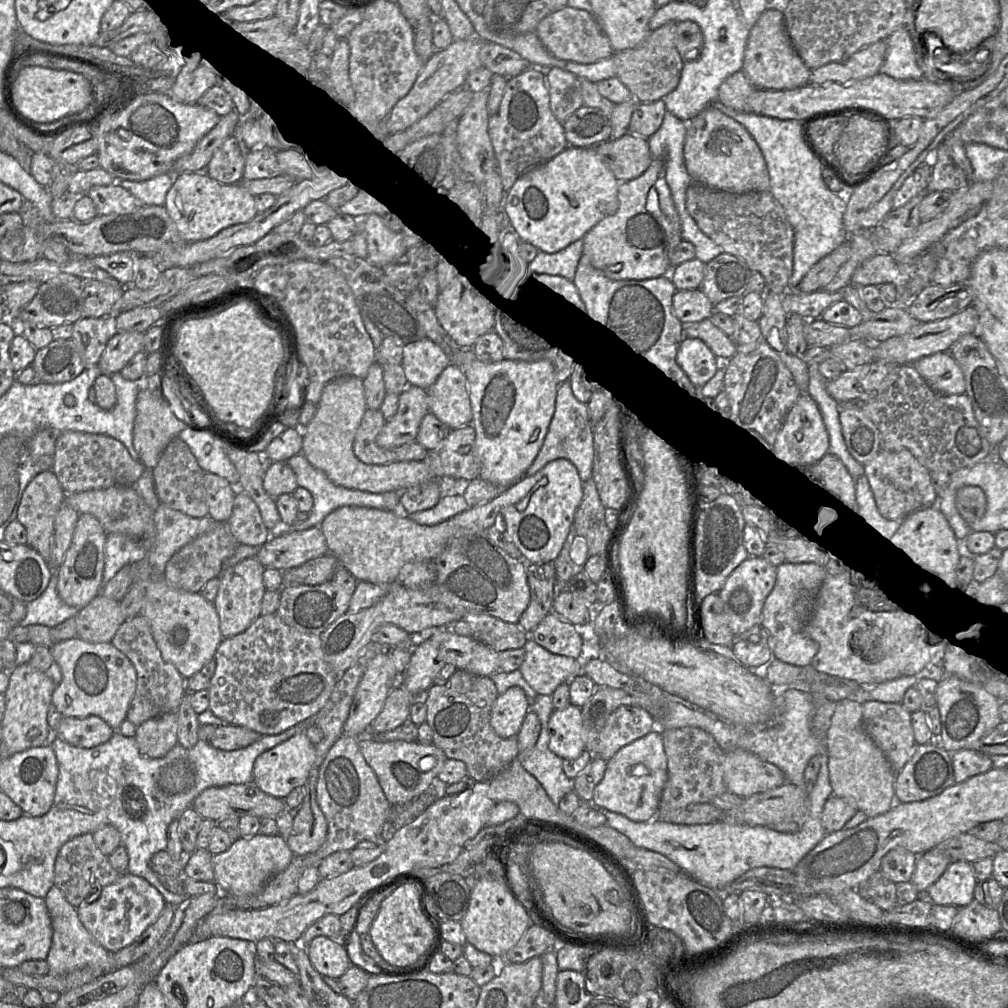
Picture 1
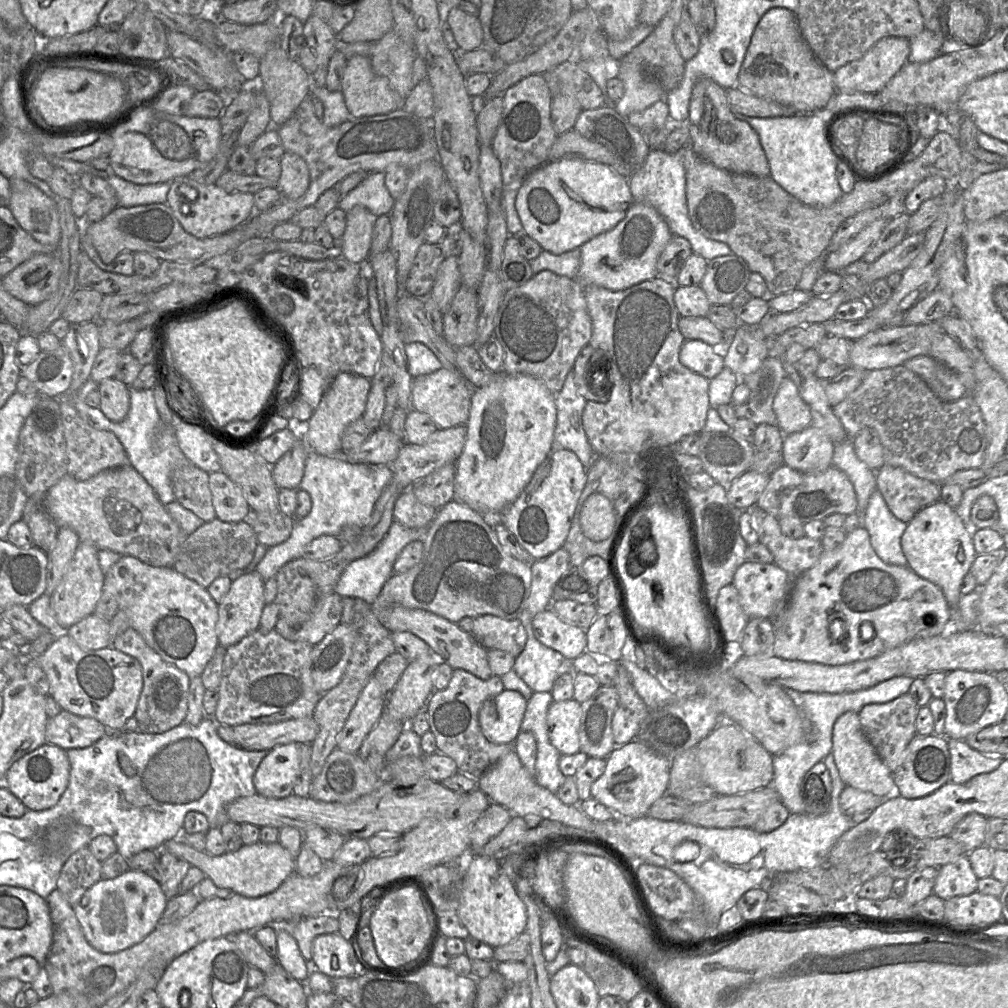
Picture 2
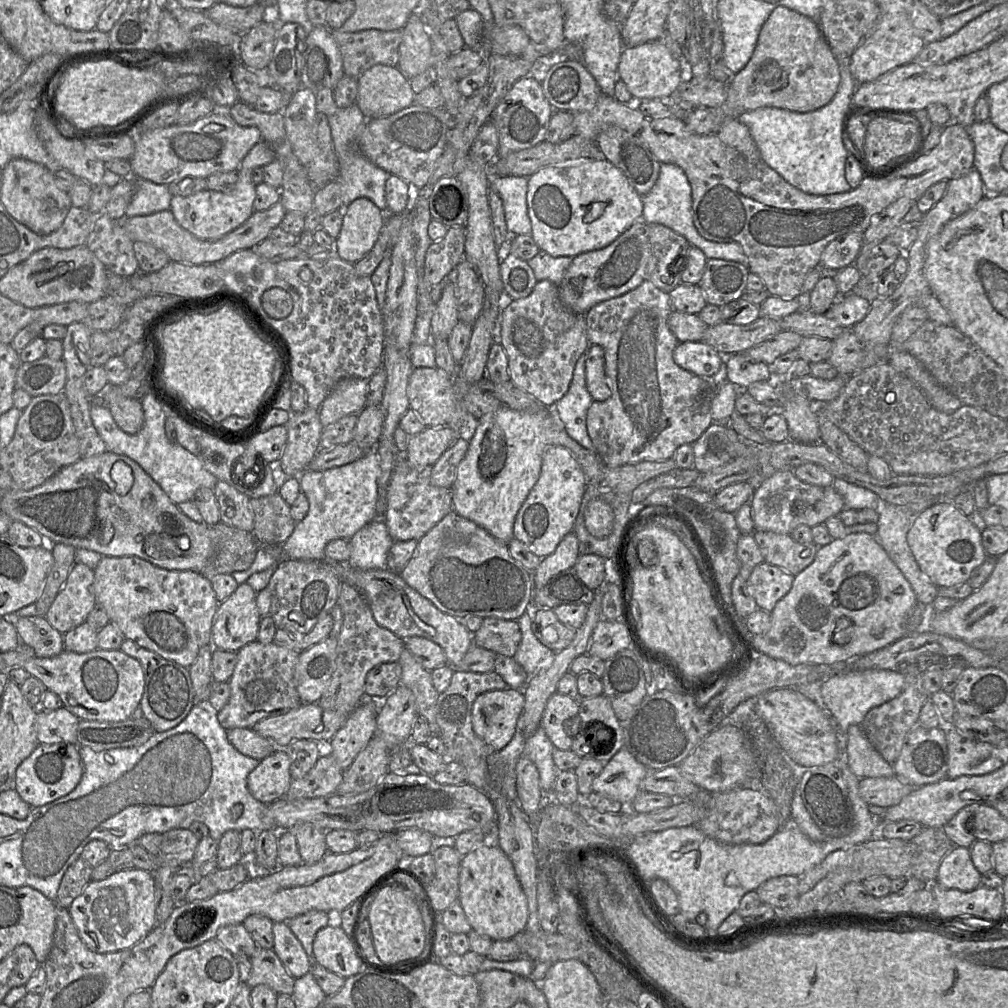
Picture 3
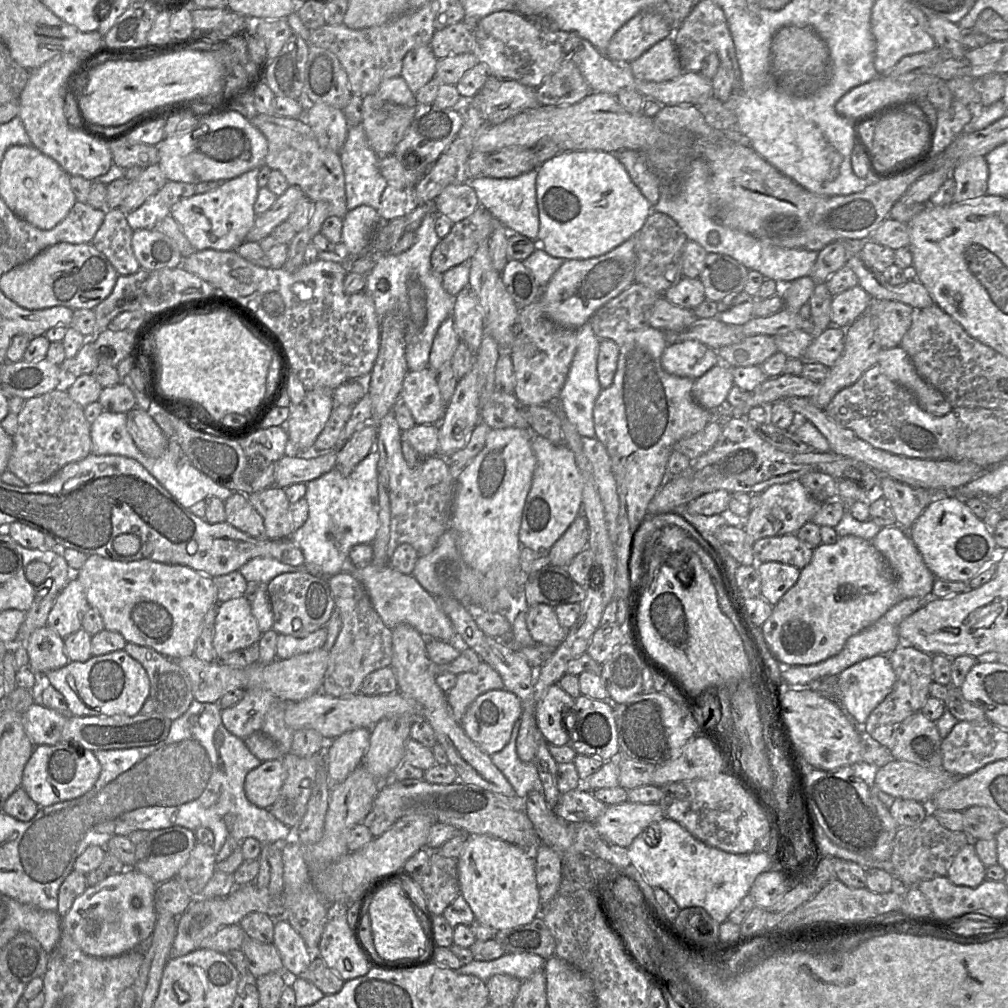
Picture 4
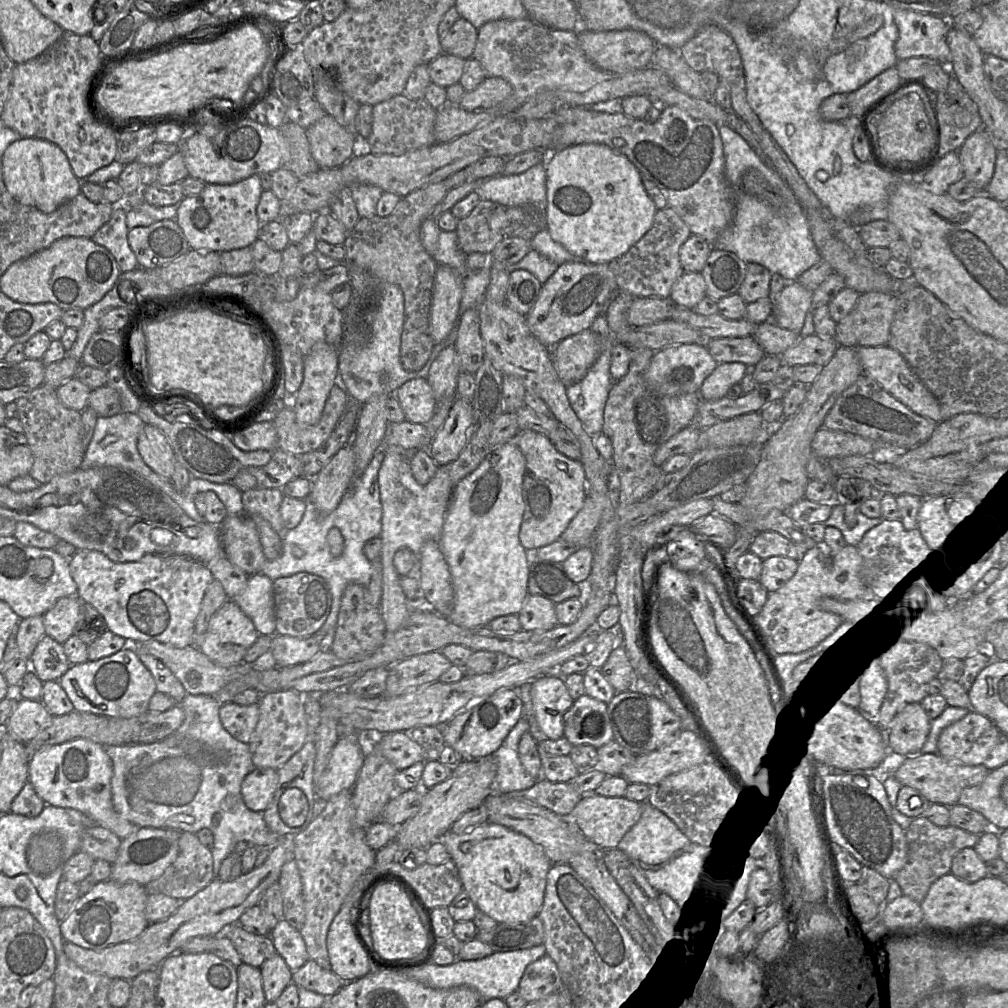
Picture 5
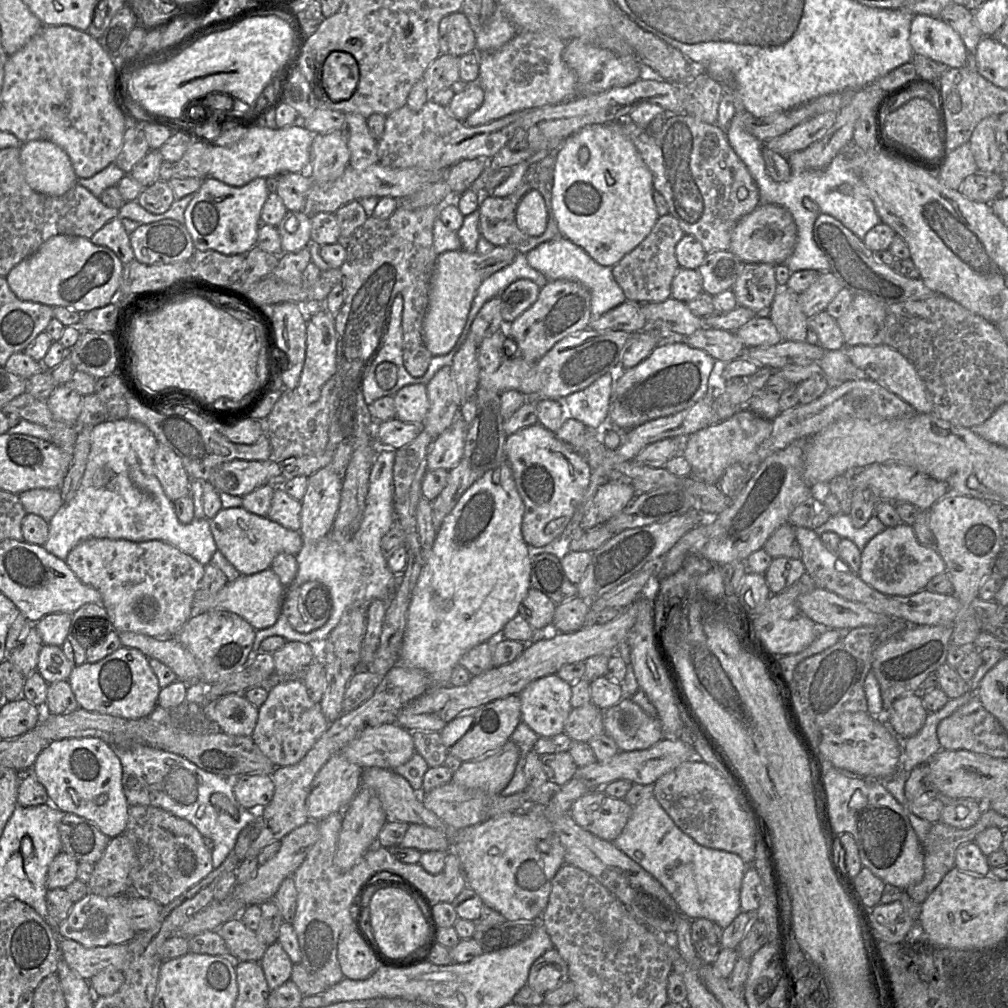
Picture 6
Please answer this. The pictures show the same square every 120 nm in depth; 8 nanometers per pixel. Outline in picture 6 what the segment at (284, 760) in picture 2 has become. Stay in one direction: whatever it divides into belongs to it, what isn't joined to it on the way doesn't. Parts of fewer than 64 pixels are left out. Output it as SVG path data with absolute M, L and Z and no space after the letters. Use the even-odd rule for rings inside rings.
M245 774L239 776L233 792L237 801L246 809L265 807L273 797L274 783L270 774Z

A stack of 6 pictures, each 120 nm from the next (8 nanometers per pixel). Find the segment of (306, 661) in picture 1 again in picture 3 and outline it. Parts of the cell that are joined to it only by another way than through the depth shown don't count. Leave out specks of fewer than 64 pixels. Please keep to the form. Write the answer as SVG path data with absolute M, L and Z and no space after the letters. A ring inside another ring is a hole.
M258 640L237 651L237 664L228 681L230 697L217 714L220 725L226 730L252 728L265 718L284 714L300 705L295 684L295 669L300 653L275 642L262 643Z

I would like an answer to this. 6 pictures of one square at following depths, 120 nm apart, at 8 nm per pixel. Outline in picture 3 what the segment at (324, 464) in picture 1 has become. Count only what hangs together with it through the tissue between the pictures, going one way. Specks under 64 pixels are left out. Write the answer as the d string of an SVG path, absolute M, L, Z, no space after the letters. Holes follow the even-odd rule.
M357 377L341 379L319 408L322 426L325 428L349 414L359 414L367 405L367 395L368 380Z

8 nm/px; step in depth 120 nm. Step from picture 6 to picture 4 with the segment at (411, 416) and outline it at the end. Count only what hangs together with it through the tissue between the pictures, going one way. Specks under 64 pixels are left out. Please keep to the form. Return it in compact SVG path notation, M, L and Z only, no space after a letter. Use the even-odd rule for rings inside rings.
M429 366L408 371L400 391L400 401L410 410L416 424L439 424L447 405L437 383L437 372Z

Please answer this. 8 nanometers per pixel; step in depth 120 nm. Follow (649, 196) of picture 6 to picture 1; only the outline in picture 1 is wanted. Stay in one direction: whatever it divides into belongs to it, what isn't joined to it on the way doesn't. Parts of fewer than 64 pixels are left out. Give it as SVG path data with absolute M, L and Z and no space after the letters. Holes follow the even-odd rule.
M568 146L556 157L529 170L516 181L506 195L505 212L522 241L533 243L545 253L557 253L583 239L600 221L618 211L619 186L620 182L595 147Z

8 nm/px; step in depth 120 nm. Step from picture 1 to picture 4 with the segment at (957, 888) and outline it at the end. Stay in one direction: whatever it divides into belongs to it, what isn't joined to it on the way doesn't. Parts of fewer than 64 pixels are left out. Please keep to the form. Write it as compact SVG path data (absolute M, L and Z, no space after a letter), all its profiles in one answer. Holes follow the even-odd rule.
M974 841L962 847L953 858L947 877L956 885L977 887L985 879L986 867L979 859Z

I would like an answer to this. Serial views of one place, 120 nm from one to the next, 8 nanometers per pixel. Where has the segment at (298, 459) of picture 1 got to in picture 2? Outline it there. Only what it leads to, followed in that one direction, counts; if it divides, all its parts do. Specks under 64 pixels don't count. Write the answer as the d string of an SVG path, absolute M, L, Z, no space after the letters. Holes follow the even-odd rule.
M309 450L299 487L310 495L311 510L302 519L295 520L291 535L286 541L268 547L256 571L266 581L274 577L290 560L301 558L307 545L319 536L337 537L345 526L357 525L361 528L366 526L377 500L391 477L392 468L389 464L351 463Z

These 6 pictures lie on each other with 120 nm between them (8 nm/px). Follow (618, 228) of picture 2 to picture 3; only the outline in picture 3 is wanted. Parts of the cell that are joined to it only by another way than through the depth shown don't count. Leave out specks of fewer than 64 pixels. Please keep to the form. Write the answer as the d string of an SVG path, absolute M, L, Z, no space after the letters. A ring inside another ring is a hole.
M640 219L607 247L573 258L558 285L561 302L572 312L585 314L594 305L635 289L647 279L650 256L648 224Z

